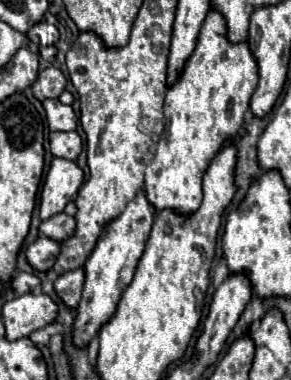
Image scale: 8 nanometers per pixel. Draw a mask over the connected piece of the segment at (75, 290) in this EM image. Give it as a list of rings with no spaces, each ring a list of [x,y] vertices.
[[[82,268],[64,272],[54,282],[54,290],[58,292],[58,296],[64,300],[64,304],[68,308],[76,308],[78,306],[80,294],[82,294],[82,286],[84,286],[84,270]]]

